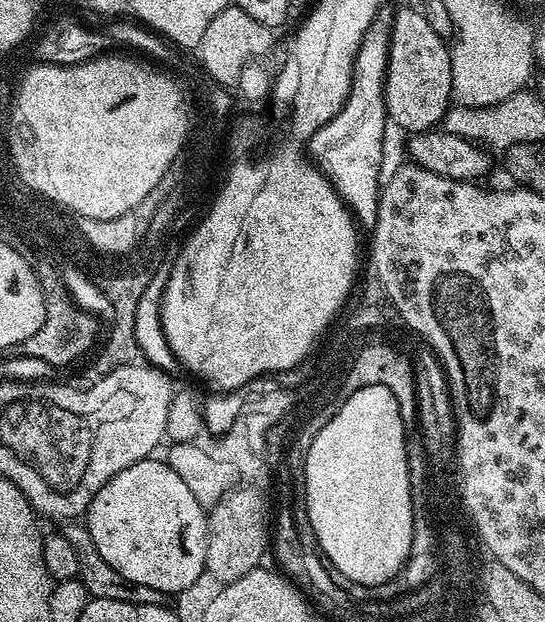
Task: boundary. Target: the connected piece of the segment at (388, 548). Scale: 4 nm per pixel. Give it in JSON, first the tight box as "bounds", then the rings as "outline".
{"bounds":[302,384,417,586],"outline":[[[377,384],[361,387],[349,396],[309,452],[309,461],[305,461],[303,468],[307,483],[302,490],[309,499],[305,515],[325,559],[343,579],[365,586],[379,586],[395,579],[411,555],[417,521],[411,508],[407,449],[408,440],[398,403],[389,389]]]}

